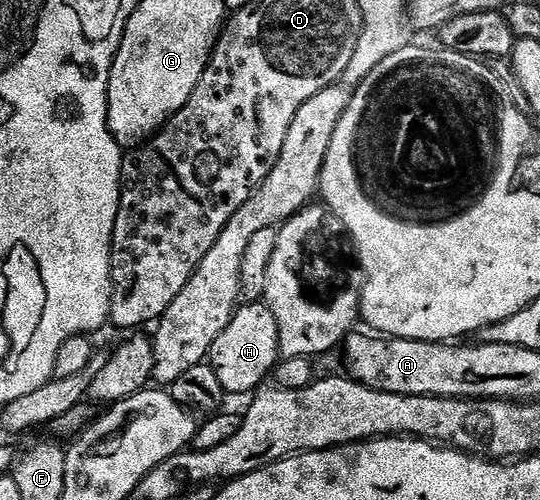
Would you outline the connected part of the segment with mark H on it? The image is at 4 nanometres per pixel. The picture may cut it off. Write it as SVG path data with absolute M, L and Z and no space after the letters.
M266 302L247 303L240 306L231 316L229 325L213 341L209 362L217 373L217 381L221 381L224 392L228 396L243 395L254 392L264 386L263 378L274 372L279 362L279 334L277 333L277 317L267 308Z

